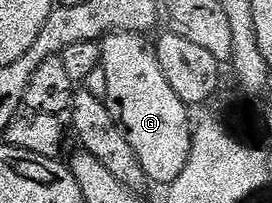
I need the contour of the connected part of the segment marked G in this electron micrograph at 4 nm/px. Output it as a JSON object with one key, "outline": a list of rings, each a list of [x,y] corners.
{"outline":[[[109,34],[101,39],[101,70],[107,72],[107,96],[104,98],[111,116],[121,125],[127,136],[127,144],[135,148],[135,156],[139,156],[139,164],[143,164],[143,172],[150,183],[168,184],[176,180],[179,172],[183,172],[183,164],[187,164],[187,156],[191,156],[194,127],[189,126],[190,107],[175,96],[171,84],[163,76],[163,68],[159,68],[157,47],[143,34]]]}

